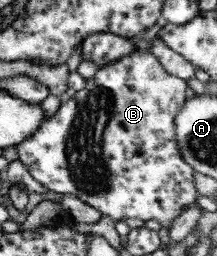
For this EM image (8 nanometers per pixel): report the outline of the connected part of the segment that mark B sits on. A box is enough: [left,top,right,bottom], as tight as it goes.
[18,49,197,231]

